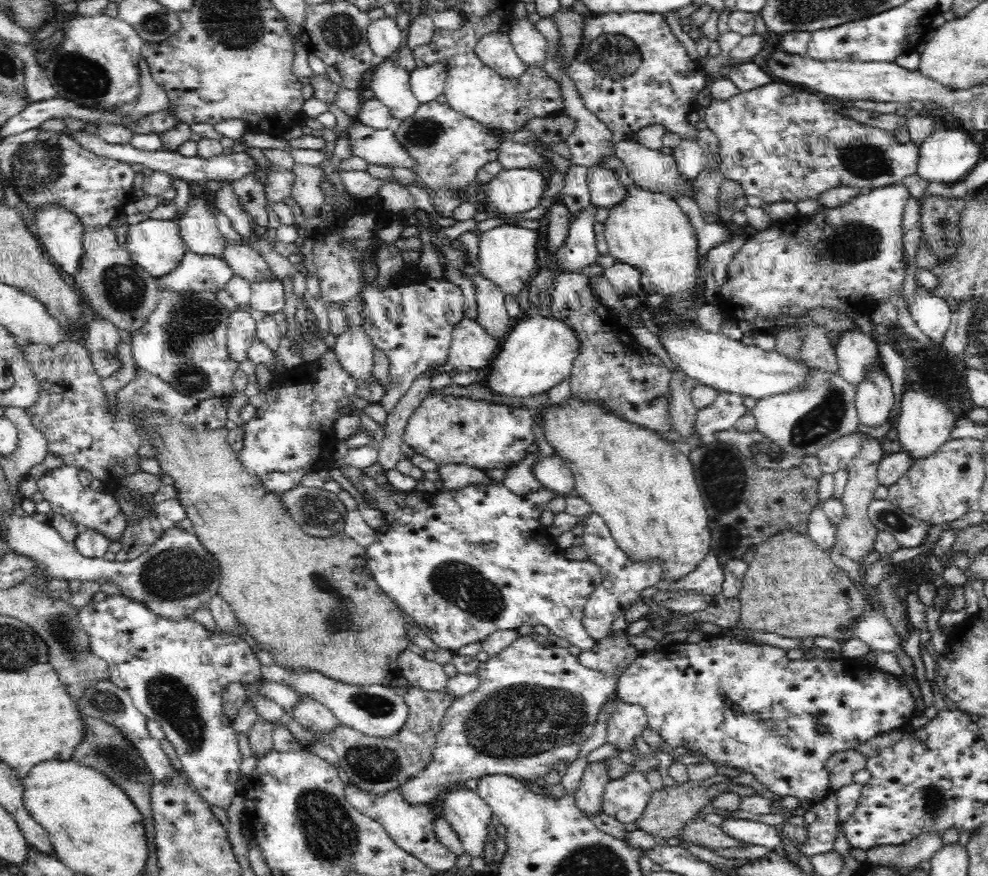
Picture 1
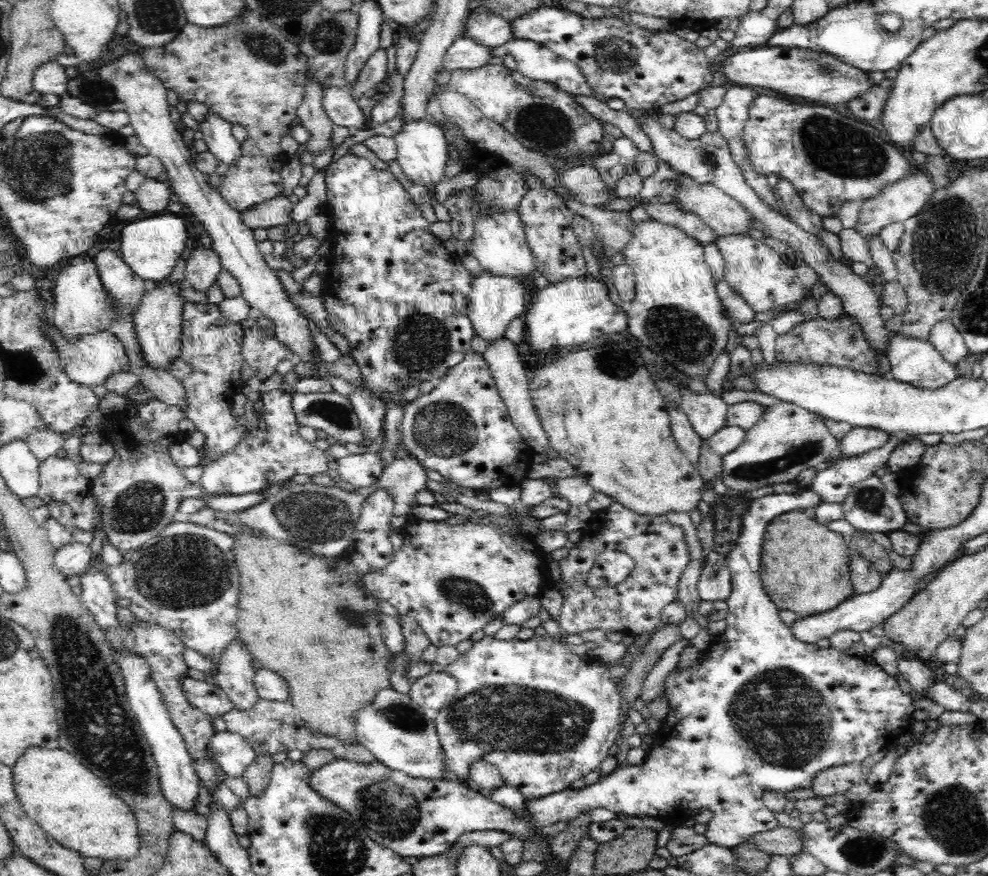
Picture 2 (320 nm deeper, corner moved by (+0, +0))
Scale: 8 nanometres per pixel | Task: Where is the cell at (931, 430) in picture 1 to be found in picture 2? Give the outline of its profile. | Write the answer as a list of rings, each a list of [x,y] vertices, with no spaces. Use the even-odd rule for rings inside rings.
[[[897,332],[889,340],[889,349],[886,353],[891,366],[890,377],[914,385],[918,389],[939,389],[958,378],[955,365],[946,362],[930,341],[906,338]]]

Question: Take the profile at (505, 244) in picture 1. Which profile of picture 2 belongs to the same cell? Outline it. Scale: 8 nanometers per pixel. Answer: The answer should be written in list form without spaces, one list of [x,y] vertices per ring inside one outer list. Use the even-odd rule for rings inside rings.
[[[482,270],[480,276],[472,278],[468,308],[475,335],[488,344],[505,336],[506,326],[512,319],[518,318],[528,305],[524,299],[525,291],[523,278],[512,278],[511,275],[490,274],[487,270]]]

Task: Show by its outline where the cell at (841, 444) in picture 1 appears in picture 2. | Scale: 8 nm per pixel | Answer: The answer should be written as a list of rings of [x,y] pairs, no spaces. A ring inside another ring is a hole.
[[[853,427],[839,440],[839,451],[842,451],[847,458],[862,456],[875,448],[884,446],[888,438],[890,434],[885,433],[884,430]]]

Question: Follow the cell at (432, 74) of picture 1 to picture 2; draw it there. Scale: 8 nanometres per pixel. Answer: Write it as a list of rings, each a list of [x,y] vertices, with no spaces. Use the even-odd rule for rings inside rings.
[[[459,37],[448,48],[444,56],[442,70],[454,72],[460,69],[475,69],[484,66],[492,58],[490,52],[493,52],[492,48],[481,46],[472,38]]]

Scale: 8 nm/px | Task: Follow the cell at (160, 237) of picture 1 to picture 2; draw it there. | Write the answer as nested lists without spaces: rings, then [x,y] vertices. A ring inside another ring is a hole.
[[[171,213],[151,214],[150,217],[128,222],[121,231],[121,247],[119,252],[122,261],[128,265],[132,272],[144,279],[148,284],[165,279],[172,268],[181,259],[182,250],[188,234],[186,224],[181,217]]]

